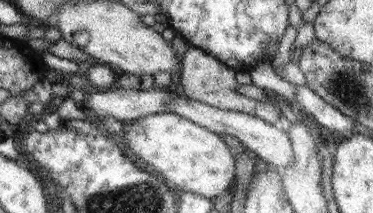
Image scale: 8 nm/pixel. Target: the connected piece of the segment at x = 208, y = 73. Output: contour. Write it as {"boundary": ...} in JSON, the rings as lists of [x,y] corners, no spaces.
{"boundary":[[[191,45],[181,59],[181,72],[176,81],[182,86],[181,93],[189,99],[226,111],[247,113],[252,117],[263,119],[266,123],[278,125],[279,108],[267,103],[260,103],[260,100],[248,99],[248,97],[237,92],[238,83],[234,74],[235,70],[226,65],[225,62],[212,57],[206,53],[206,50]]]}

